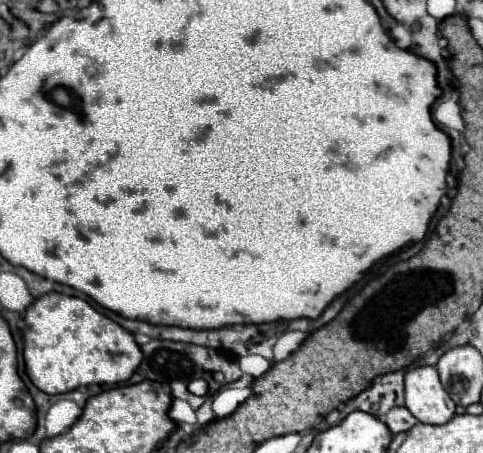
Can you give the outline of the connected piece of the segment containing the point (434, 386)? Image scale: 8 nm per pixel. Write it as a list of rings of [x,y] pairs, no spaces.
[[[424,365],[404,375],[404,399],[410,413],[422,423],[446,423],[456,409],[440,383],[436,367]]]

